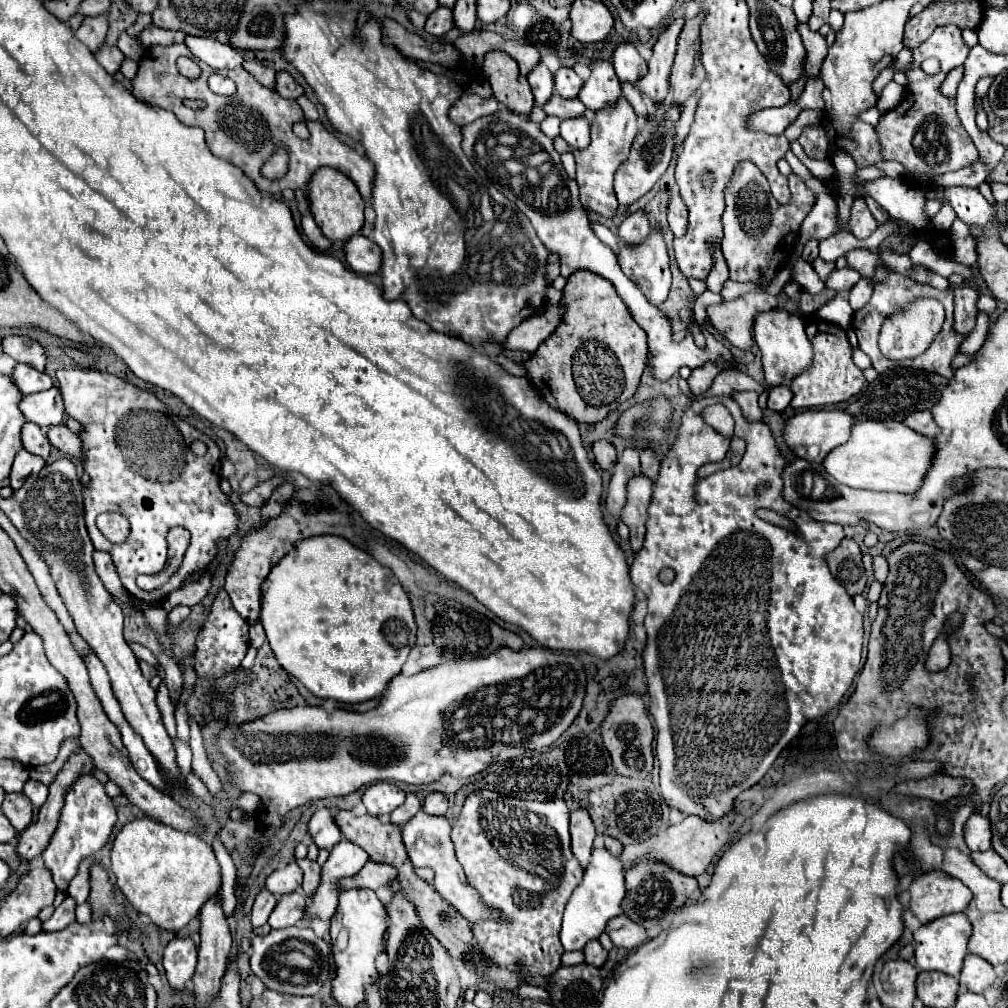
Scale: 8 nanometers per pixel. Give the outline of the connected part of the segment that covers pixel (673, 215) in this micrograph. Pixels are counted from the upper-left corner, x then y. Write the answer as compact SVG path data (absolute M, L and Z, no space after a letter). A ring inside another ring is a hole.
M677 192L671 194L669 208L667 208L667 220L669 220L669 228L675 234L675 238L685 234L685 230L687 230L687 208L685 208L685 204Z

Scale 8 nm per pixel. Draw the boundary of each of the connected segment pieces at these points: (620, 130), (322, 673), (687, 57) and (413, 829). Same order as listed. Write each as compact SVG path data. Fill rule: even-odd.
M623 96L623 98L619 98L619 102L615 102L613 108L595 112L595 120L591 122L591 144L587 148L575 150L575 148L567 146L567 142L563 138L559 138L559 136L553 138L553 146L559 154L571 152L575 156L579 198L581 198L581 204L585 206L585 210L595 212L605 218L613 218L617 214L619 202L617 202L615 190L613 190L613 174L615 174L617 166L627 158L635 134L637 134L637 116L635 116L633 106Z
M341 536L307 538L271 568L261 586L261 624L285 672L295 676L313 696L345 704L379 698L387 682L401 672L417 634L411 600L393 570Z
M697 14L693 20L685 22L677 42L677 54L671 70L671 86L675 90L675 102L683 106L683 102L697 90L705 80L705 68L699 60L699 24L703 14Z
M423 810L411 818L405 826L403 826L403 842L406 849L409 849L409 858L411 862L415 862L415 868L431 868L435 872L435 890L440 894L443 900L447 900L451 906L455 906L455 910L459 910L459 914L463 914L463 918L467 918L469 922L475 922L479 918L495 918L497 914L487 910L479 896L475 894L475 890L467 884L467 878L463 874L463 868L459 866L457 858L455 858L455 848L453 842L449 838L451 834L451 826L447 822L445 816L429 816Z

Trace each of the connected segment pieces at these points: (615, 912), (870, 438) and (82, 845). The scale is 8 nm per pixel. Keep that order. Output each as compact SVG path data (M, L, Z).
M605 846L593 848L591 862L589 862L587 870L583 872L583 880L573 890L573 896L569 898L569 904L565 908L563 928L561 928L563 948L565 950L581 950L589 940L599 938L599 934L605 930L605 924L623 912L621 910L623 898L625 898L623 862L619 862L619 858L613 856Z
M865 420L857 422L851 428L851 438L831 450L827 458L823 458L823 468L837 482L849 488L865 488L877 492L905 492L913 494L919 490L923 476L931 464L933 442L897 420Z
M85 774L83 778L77 778L71 784L71 790L67 792L67 800L61 812L61 822L43 852L43 862L53 874L53 882L59 892L67 892L71 878L77 874L77 868L83 858L95 854L99 848L103 848L113 832L113 826L117 822L117 808L113 806L113 800L109 798L105 784L95 778L95 774Z

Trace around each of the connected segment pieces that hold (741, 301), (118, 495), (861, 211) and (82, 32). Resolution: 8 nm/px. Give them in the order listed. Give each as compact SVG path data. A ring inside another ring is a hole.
M765 292L745 294L735 300L724 301L723 304L707 306L707 320L713 328L729 340L731 346L747 352L753 346L753 322L755 314L767 312L777 307L777 298Z
M79 366L61 368L57 370L57 378L61 384L67 414L85 426L81 440L87 454L85 468L91 480L89 484L83 486L83 502L85 502L85 524L89 538L95 550L105 550L113 556L117 574L127 592L131 592L139 600L157 602L165 598L171 590L177 590L191 572L205 568L215 556L215 542L219 538L229 538L237 528L235 510L219 488L221 452L209 436L205 436L191 424L183 422L179 416L169 418L165 430L169 428L173 430L173 436L177 434L177 440L173 438L173 444L177 444L177 448L181 450L181 466L177 470L177 476L173 476L167 482L147 478L145 476L147 466L159 464L163 446L155 442L153 438L155 432L149 432L147 440L147 430L131 428L127 418L137 410L161 412L163 404L153 394L139 390L133 384L127 384L125 380L111 376L107 372L99 372L95 368L79 368ZM193 440L203 440L207 444L205 456L199 458L191 454L189 444ZM103 512L119 512L129 520L131 532L123 544L109 542L97 528L95 520ZM173 526L183 526L191 532L191 544L183 556L183 562L179 570L171 576L171 580L165 582L163 588L155 588L151 592L141 590L135 584L135 578L139 574L157 574L165 568L167 562L165 536Z
M857 198L855 204L851 206L851 220L849 220L849 230L855 238L869 238L875 230L877 230L879 222L875 220L875 216L871 214L871 210L867 208L863 198Z
M97 16L85 18L83 26L75 32L75 38L79 38L79 42L83 42L95 54L105 42L105 34L107 34L107 16Z

